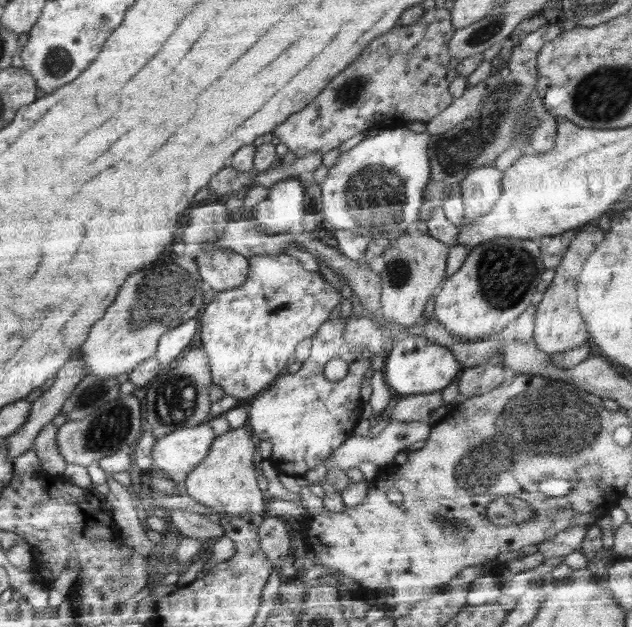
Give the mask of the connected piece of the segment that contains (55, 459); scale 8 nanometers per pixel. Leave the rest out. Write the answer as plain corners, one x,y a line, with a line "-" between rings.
50,422
39,432
39,437
35,440
34,450
42,465
42,471
48,472
48,475
63,475
67,468
66,461
58,451
56,438
57,428

